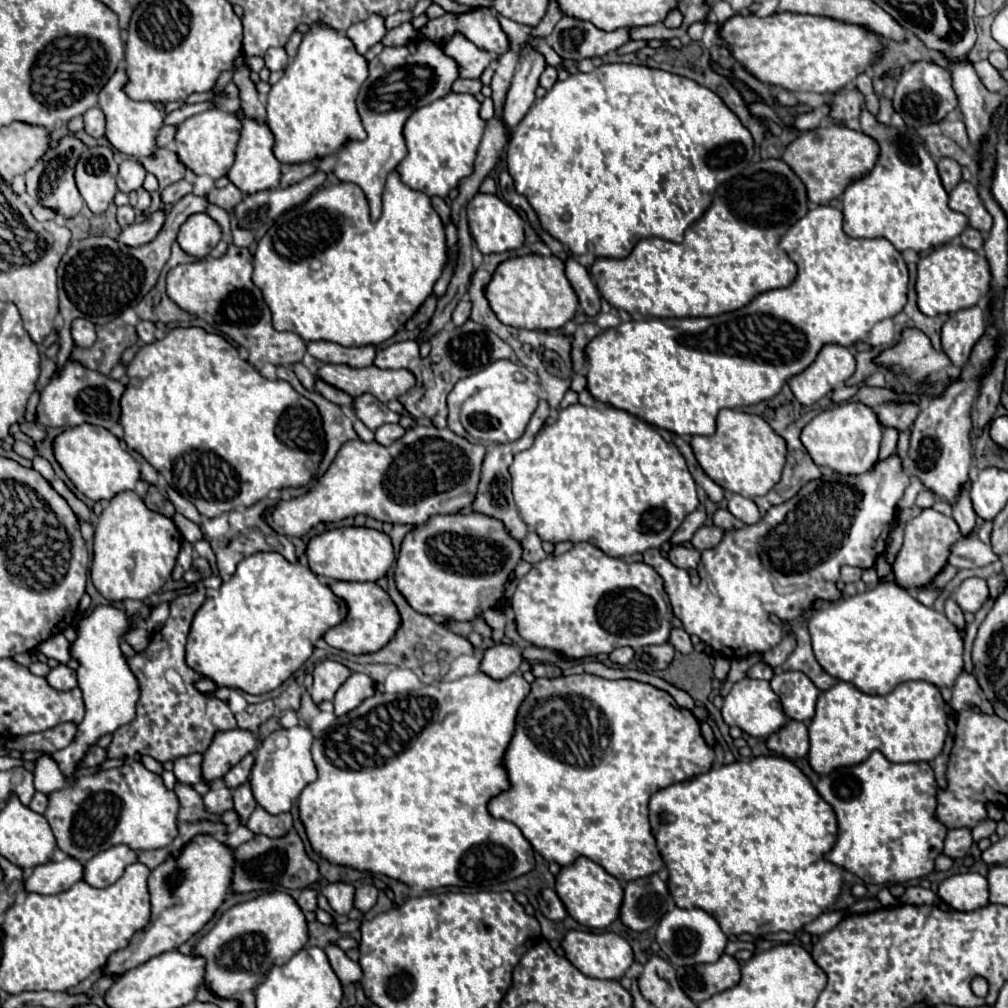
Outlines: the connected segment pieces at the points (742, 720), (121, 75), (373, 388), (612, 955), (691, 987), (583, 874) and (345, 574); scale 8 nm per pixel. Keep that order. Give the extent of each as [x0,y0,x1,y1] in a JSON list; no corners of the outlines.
[[723,679,787,737],[99,69,163,157],[315,365,415,403],[561,931,633,979],[677,955,741,1003],[555,857,623,929],[305,527,393,581]]

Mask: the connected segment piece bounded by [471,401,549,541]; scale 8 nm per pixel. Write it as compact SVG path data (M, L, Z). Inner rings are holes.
M539 401L539 407L535 409L525 433L521 439L517 441L511 441L511 443L499 443L499 445L489 445L487 447L487 455L483 459L483 467L481 467L481 479L479 479L479 487L477 487L477 495L475 495L475 501L471 503L471 511L475 513L481 513L481 515L487 515L487 517L493 517L493 519L499 519L507 533L515 539L515 541L523 541L525 535L527 535L527 525L521 521L519 513L517 513L517 505L513 501L513 491L511 491L511 473L509 473L509 467L513 463L513 457L525 449L529 449L535 441L535 435L537 431L545 425L549 417L549 405L547 401Z

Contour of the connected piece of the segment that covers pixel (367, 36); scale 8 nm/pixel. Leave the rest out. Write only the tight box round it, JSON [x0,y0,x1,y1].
[347,15,387,55]

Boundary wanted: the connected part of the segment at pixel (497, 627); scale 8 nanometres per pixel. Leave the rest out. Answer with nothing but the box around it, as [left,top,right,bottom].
[481,609,507,643]

